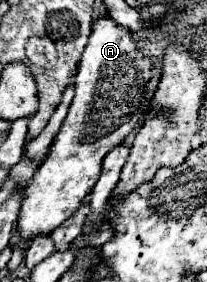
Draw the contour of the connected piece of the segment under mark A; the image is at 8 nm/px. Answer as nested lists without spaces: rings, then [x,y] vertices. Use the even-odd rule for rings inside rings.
[[[101,17],[93,23],[93,31],[89,35],[89,43],[81,55],[81,61],[77,65],[77,75],[75,75],[75,97],[69,107],[69,113],[49,149],[47,159],[39,165],[35,171],[31,183],[23,189],[23,199],[21,199],[21,211],[17,217],[17,233],[25,243],[31,243],[33,239],[41,235],[49,235],[55,227],[59,227],[81,203],[85,197],[91,193],[93,183],[97,183],[101,175],[101,161],[103,157],[119,145],[131,129],[143,121],[145,111],[147,111],[147,101],[143,99],[143,87],[151,77],[151,61],[145,59],[137,49],[133,39],[129,37],[129,29],[117,25],[109,17]]]

